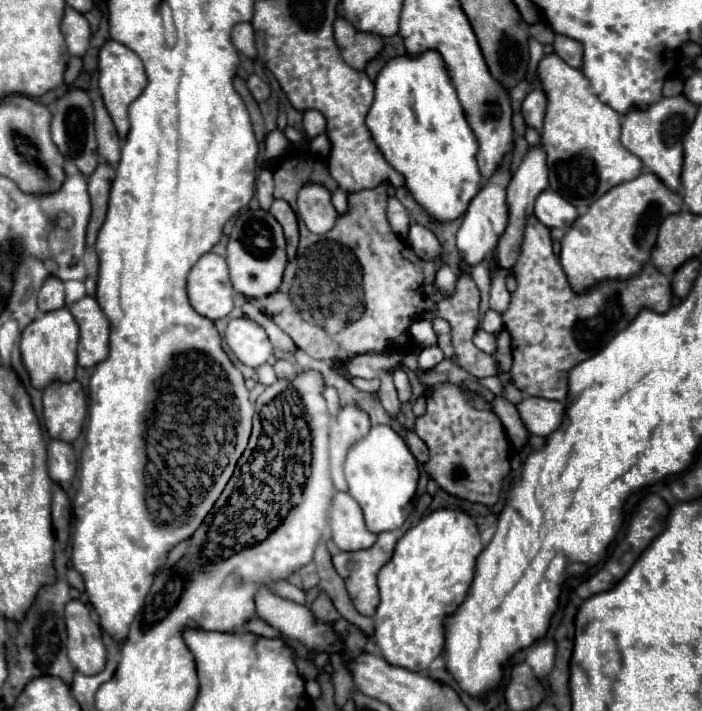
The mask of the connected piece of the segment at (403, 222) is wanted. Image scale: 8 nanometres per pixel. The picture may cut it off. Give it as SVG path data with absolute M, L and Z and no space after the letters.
M389 198L389 206L387 206L387 218L391 222L391 228L395 230L395 234L403 240L407 240L409 234L409 214L403 208L403 204L397 198Z

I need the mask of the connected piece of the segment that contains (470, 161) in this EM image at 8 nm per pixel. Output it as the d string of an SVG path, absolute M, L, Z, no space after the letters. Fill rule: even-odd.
M429 50L417 60L409 56L393 58L377 76L375 82L375 100L367 114L367 128L371 130L373 140L387 158L387 162L405 178L407 190L413 194L415 202L437 222L453 222L465 214L471 198L481 188L481 174L477 168L477 138L469 128L455 88L445 70L443 58Z

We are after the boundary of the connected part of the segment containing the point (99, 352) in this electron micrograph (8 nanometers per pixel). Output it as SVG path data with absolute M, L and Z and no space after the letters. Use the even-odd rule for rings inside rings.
M91 296L73 302L69 308L81 330L77 348L79 366L93 368L109 354L109 320L101 312L97 300Z

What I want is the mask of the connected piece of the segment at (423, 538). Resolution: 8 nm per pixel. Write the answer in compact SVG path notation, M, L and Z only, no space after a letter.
M435 510L431 512L429 516L425 516L419 524L411 526L405 536L397 542L395 546L395 554L391 558L391 562L387 566L383 566L383 570L379 572L379 578L377 578L377 584L379 584L379 592L381 592L381 604L377 606L377 612L373 616L373 626L375 626L375 632L373 632L372 640L379 646L383 658L391 664L391 666L399 666L399 668L405 668L405 670L411 670L411 672L425 672L429 668L429 664L443 652L443 644L445 644L445 634L443 634L443 618L447 614L451 614L461 602L463 598L467 596L467 590L469 590L469 584L471 584L471 578L473 578L473 570L475 570L475 558L481 554L483 550L483 544L481 544L481 538L479 538L479 530L475 526L475 522L461 510Z

